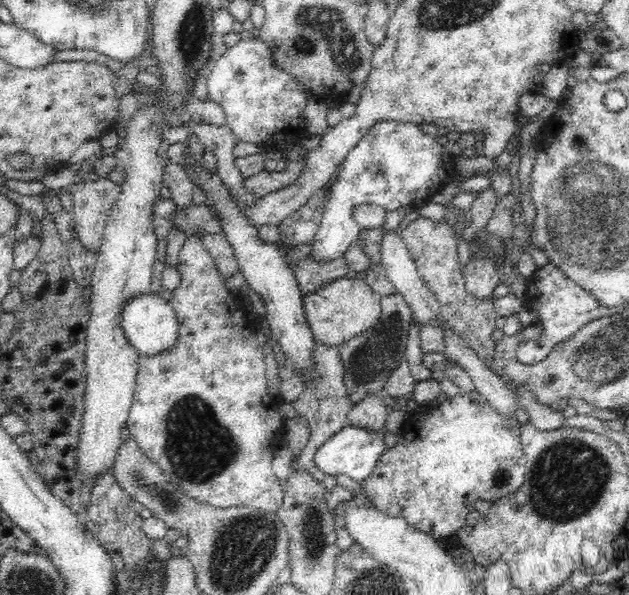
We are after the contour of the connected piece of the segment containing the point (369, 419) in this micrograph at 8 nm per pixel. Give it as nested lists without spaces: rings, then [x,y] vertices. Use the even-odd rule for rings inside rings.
[[[383,393],[370,394],[353,405],[353,408],[347,413],[346,422],[349,425],[378,431],[384,426],[387,413]]]

